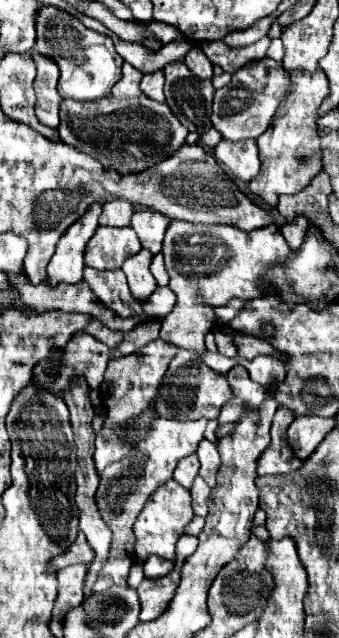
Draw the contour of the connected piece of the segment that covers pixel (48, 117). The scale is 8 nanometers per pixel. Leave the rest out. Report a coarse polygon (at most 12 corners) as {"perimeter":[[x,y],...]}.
{"perimeter":[[31,50],[37,118],[59,126],[59,68]]}

